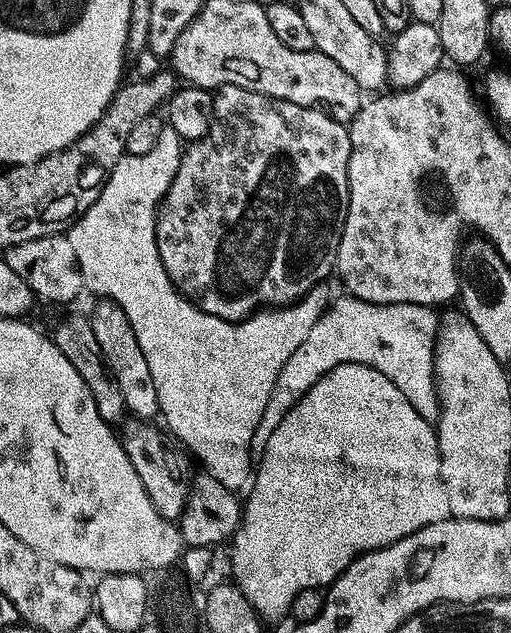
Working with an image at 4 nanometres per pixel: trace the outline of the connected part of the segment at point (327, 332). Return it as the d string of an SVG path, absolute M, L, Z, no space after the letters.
M352 297L344 298L338 303L337 300L330 302L329 309L319 321L319 325L315 325L315 329L311 329L311 333L307 336L307 341L303 341L303 345L299 345L299 353L295 353L295 357L291 357L291 361L287 361L277 382L275 393L271 393L272 404L275 405L264 408L263 421L255 433L255 441L251 441L249 455L253 458L254 464L259 465L263 461L263 457L267 453L267 445L271 441L271 437L275 437L275 429L279 429L279 425L283 425L283 421L288 415L294 414L294 405L300 403L302 397L307 393L311 393L311 389L315 389L315 385L319 385L319 381L323 381L323 377L327 377L343 365L363 365L383 373L383 377L387 377L387 381L391 381L391 385L395 385L395 389L399 389L399 393L403 393L403 397L407 397L407 401L411 401L411 405L424 419L440 420L441 396L437 393L437 333L441 329L441 319L438 312L432 307L420 307L419 305L380 307Z

